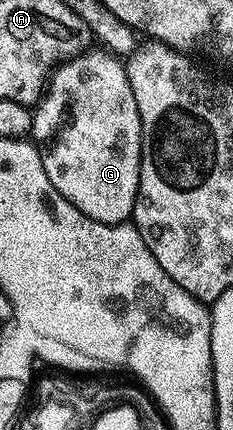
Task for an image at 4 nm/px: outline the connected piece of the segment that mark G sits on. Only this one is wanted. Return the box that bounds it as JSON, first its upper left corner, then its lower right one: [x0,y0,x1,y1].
[31,50,141,224]

